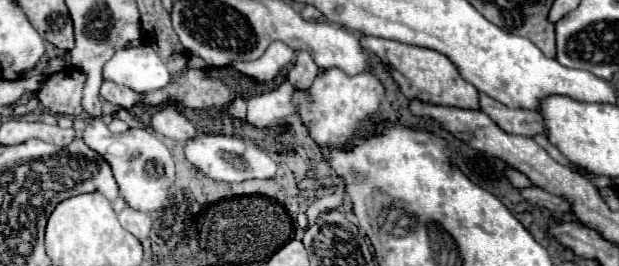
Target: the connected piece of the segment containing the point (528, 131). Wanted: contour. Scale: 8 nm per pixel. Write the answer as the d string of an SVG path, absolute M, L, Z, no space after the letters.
M480 93L480 109L496 121L496 125L510 133L510 135L522 135L522 137L534 137L534 135L548 135L548 129L544 125L544 119L536 111L524 111L524 109L508 109L496 99Z

